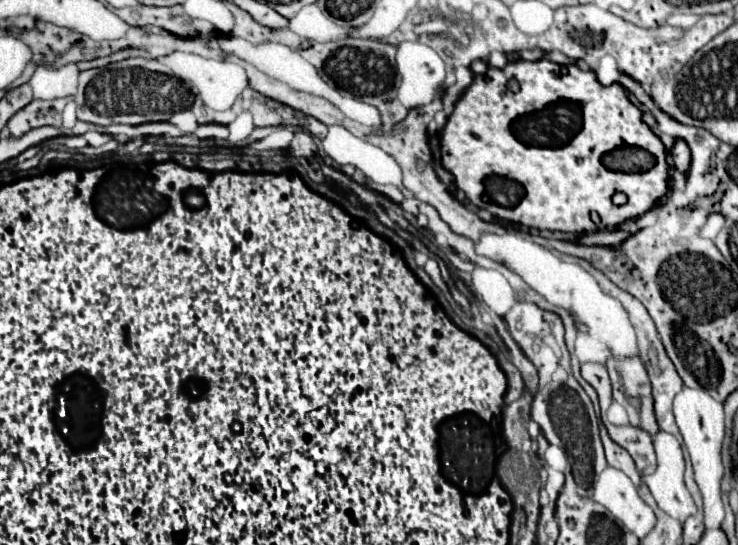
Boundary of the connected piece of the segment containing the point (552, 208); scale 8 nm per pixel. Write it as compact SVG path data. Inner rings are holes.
M512 60L506 64L504 70L498 70L498 68L488 68L486 74L482 76L474 76L472 84L462 92L462 96L456 100L456 106L454 106L454 112L450 114L446 126L442 128L442 134L440 134L440 162L442 166L454 176L454 184L458 190L462 190L468 198L468 202L476 208L484 208L488 210L494 218L500 218L500 220L506 220L506 222L514 222L518 226L528 226L528 228L536 228L536 230L560 230L560 232L576 232L576 234L586 234L590 230L594 230L594 222L590 220L590 212L598 212L600 216L600 226L618 226L630 218L638 218L642 216L646 210L650 210L656 200L660 200L666 192L668 192L668 162L666 162L666 148L664 144L660 142L660 138L644 124L642 120L642 112L630 104L630 100L626 98L626 92L620 84L612 84L612 86L602 86L596 78L596 74L592 70L580 70L578 66L570 66L568 68L568 74L566 76L560 76L560 64L554 64L554 62L548 62L548 60L536 60L536 62L526 62L526 60ZM510 78L516 78L516 82L520 84L520 90L518 92L512 92L508 88L508 82ZM618 146L636 146L636 148L642 148L646 152L652 154L654 158L654 166L648 168L648 170L640 170L640 172L630 172L630 174L624 174L624 172L610 172L608 168L604 168L602 164L602 156ZM616 192L624 192L628 196L628 202L624 206L614 206L612 204L612 194Z

